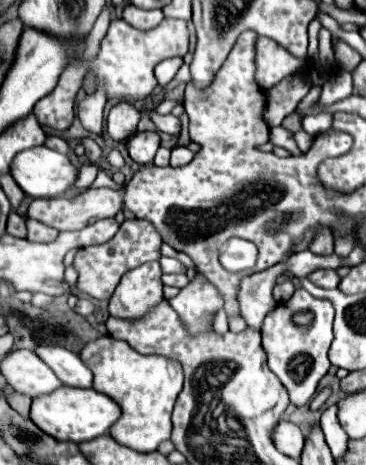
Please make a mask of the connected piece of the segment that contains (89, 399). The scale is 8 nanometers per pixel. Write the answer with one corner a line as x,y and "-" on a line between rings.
66,385
56,389
54,393
36,397
30,409
32,421
44,433
52,435
58,441
74,441
74,443
84,443
100,435
106,435
110,427
116,423
116,419
120,419
120,415
122,415
120,405
108,395
98,393
96,389
76,389

